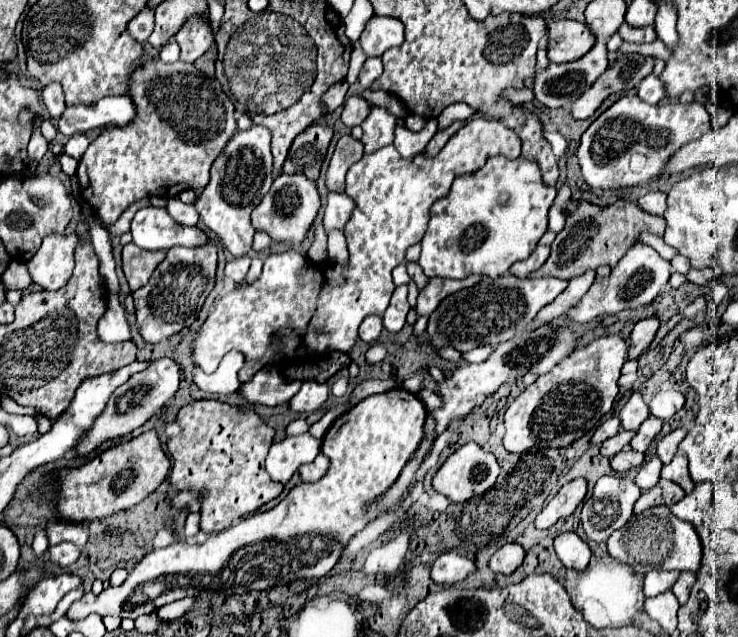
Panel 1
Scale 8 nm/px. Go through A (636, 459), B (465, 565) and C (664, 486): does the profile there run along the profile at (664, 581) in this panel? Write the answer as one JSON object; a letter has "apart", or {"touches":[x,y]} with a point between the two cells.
{"A":"apart","B":"apart","C":"apart"}

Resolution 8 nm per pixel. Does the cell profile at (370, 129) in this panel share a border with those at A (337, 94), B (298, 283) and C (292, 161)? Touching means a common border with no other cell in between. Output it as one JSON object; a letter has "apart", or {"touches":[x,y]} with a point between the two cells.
{"A":"apart","B":{"touches":[378,149]},"C":"apart"}

